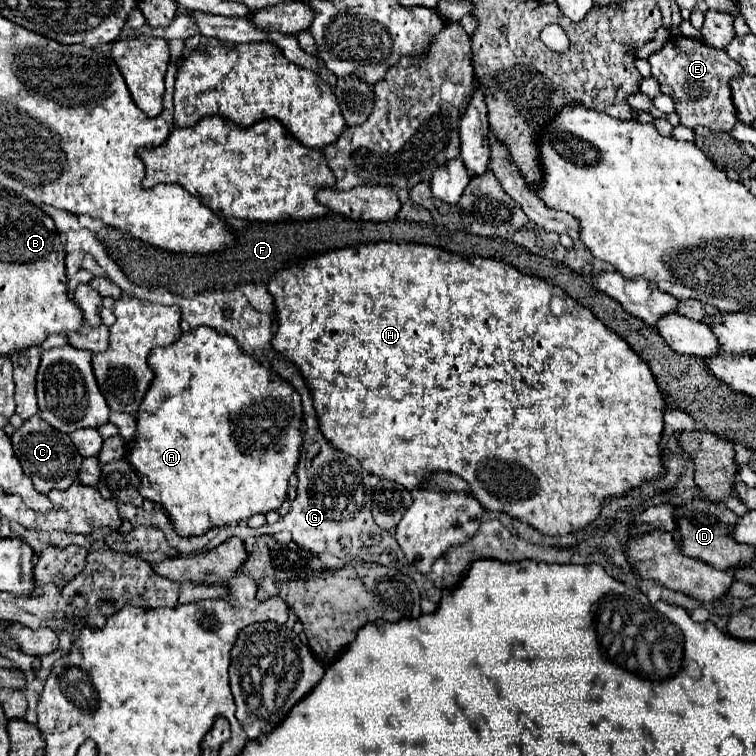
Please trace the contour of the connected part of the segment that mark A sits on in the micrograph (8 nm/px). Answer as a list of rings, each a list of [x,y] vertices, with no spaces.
[[[200,325],[198,329],[192,329],[188,333],[184,333],[176,343],[168,345],[168,347],[156,347],[150,357],[148,363],[154,371],[154,381],[142,401],[142,407],[138,409],[138,439],[132,443],[130,449],[130,463],[136,467],[140,475],[140,493],[144,499],[150,499],[154,503],[162,503],[164,509],[168,511],[172,525],[176,529],[178,535],[182,537],[190,537],[190,535],[204,535],[208,529],[212,527],[222,527],[222,525],[234,525],[242,519],[248,519],[252,515],[258,513],[268,513],[272,509],[278,509],[286,497],[288,497],[288,479],[290,475],[296,471],[298,467],[298,459],[302,453],[302,421],[304,421],[304,411],[302,411],[302,401],[300,401],[300,393],[288,383],[284,381],[276,371],[266,369],[260,361],[256,361],[254,357],[246,355],[234,337],[230,335],[222,335],[218,331],[214,331],[212,327]]]

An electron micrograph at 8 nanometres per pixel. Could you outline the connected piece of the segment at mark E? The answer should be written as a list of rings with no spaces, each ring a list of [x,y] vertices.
[[[670,37],[664,49],[650,55],[648,61],[652,65],[652,77],[660,81],[660,91],[674,99],[684,127],[708,127],[710,131],[728,133],[738,125],[738,111],[732,101],[730,81],[742,73],[742,67],[738,67],[726,51],[714,51],[696,39]]]

